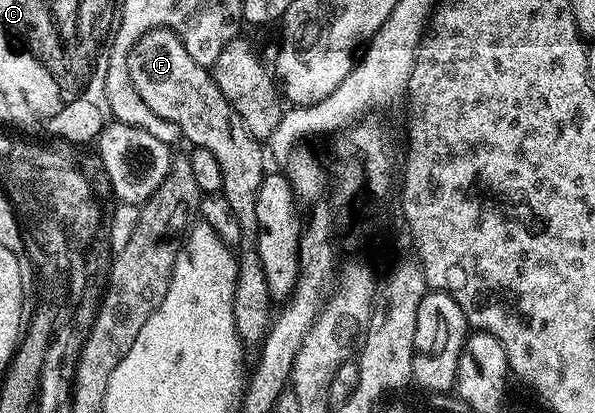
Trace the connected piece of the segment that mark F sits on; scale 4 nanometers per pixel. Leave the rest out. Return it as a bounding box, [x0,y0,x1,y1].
[130,28,272,345]

